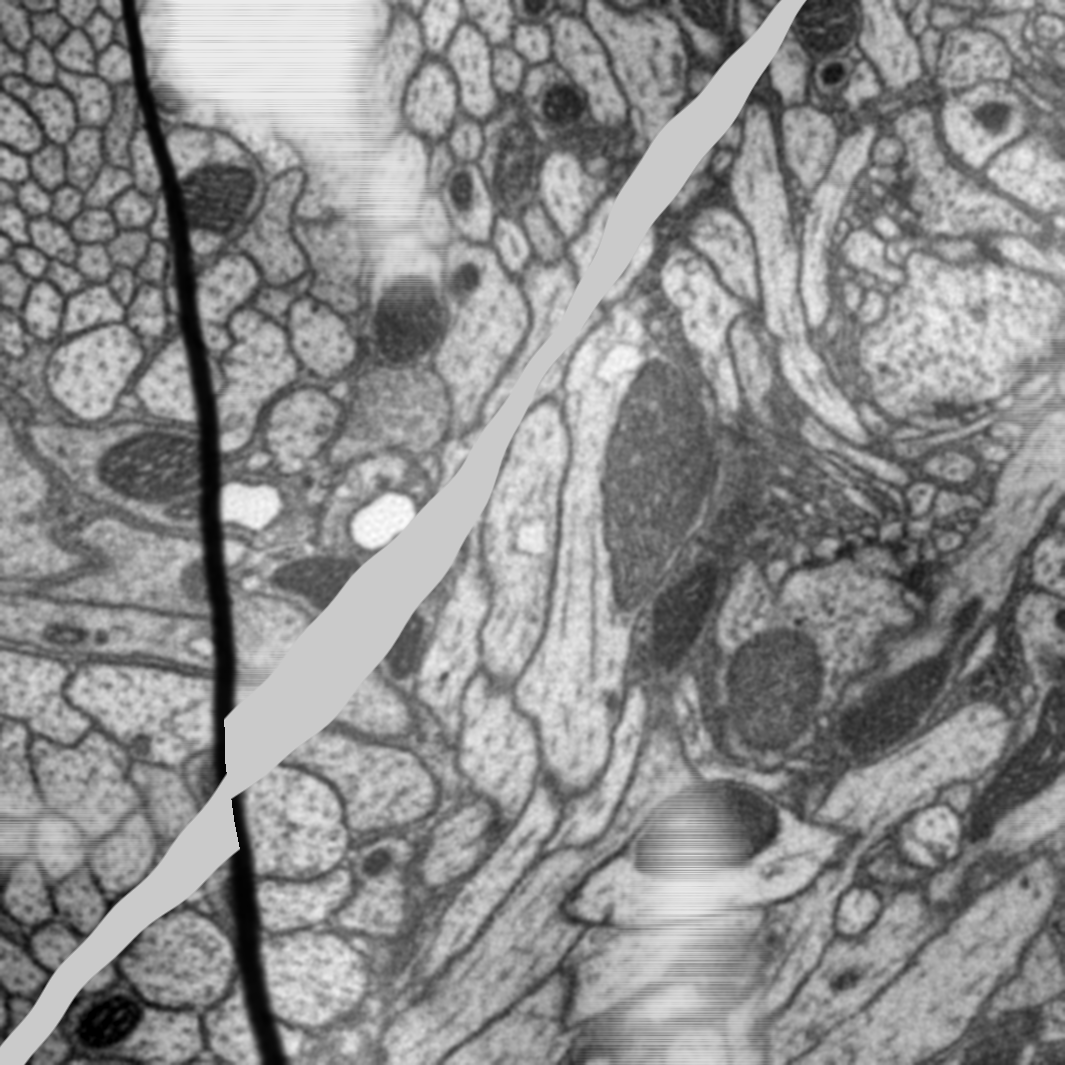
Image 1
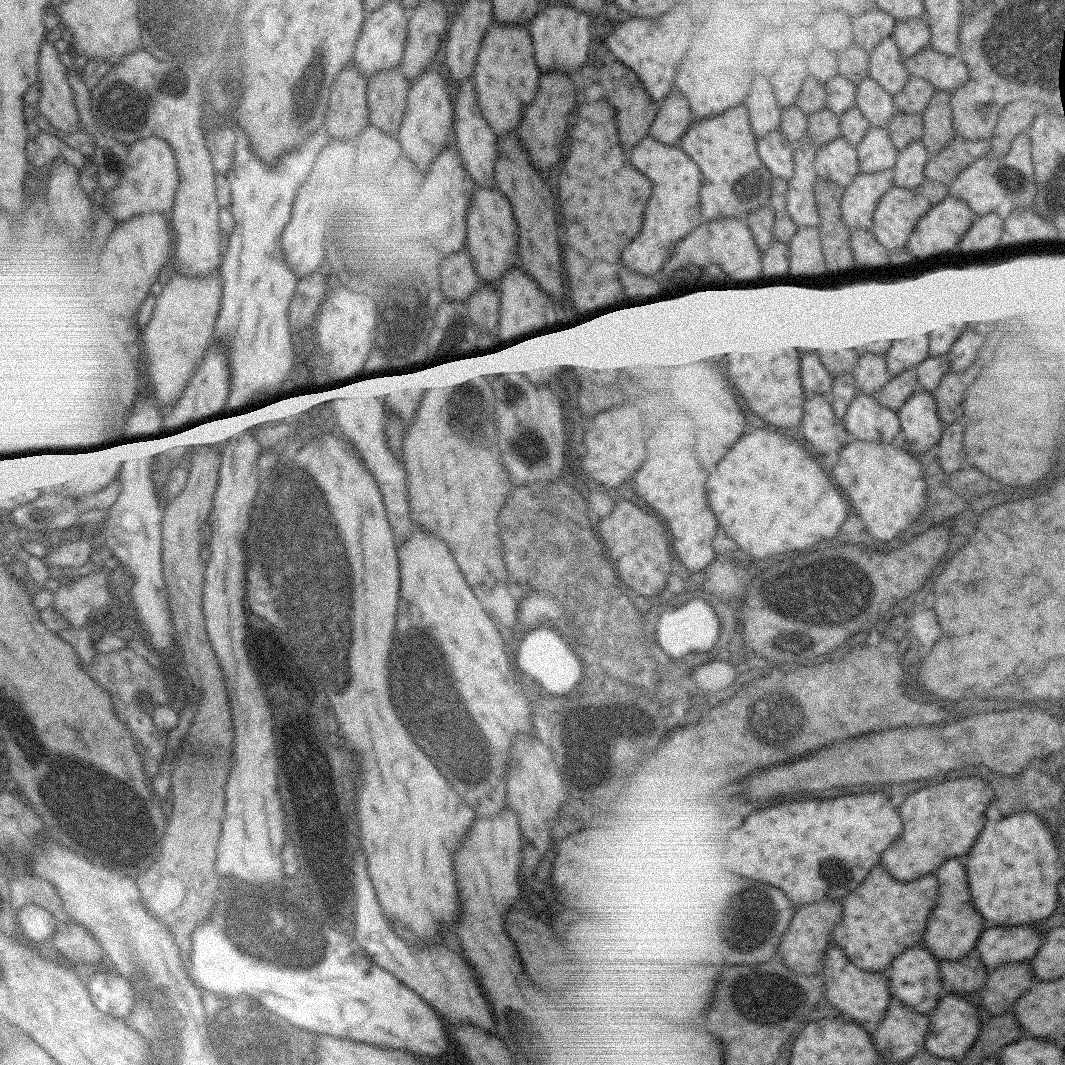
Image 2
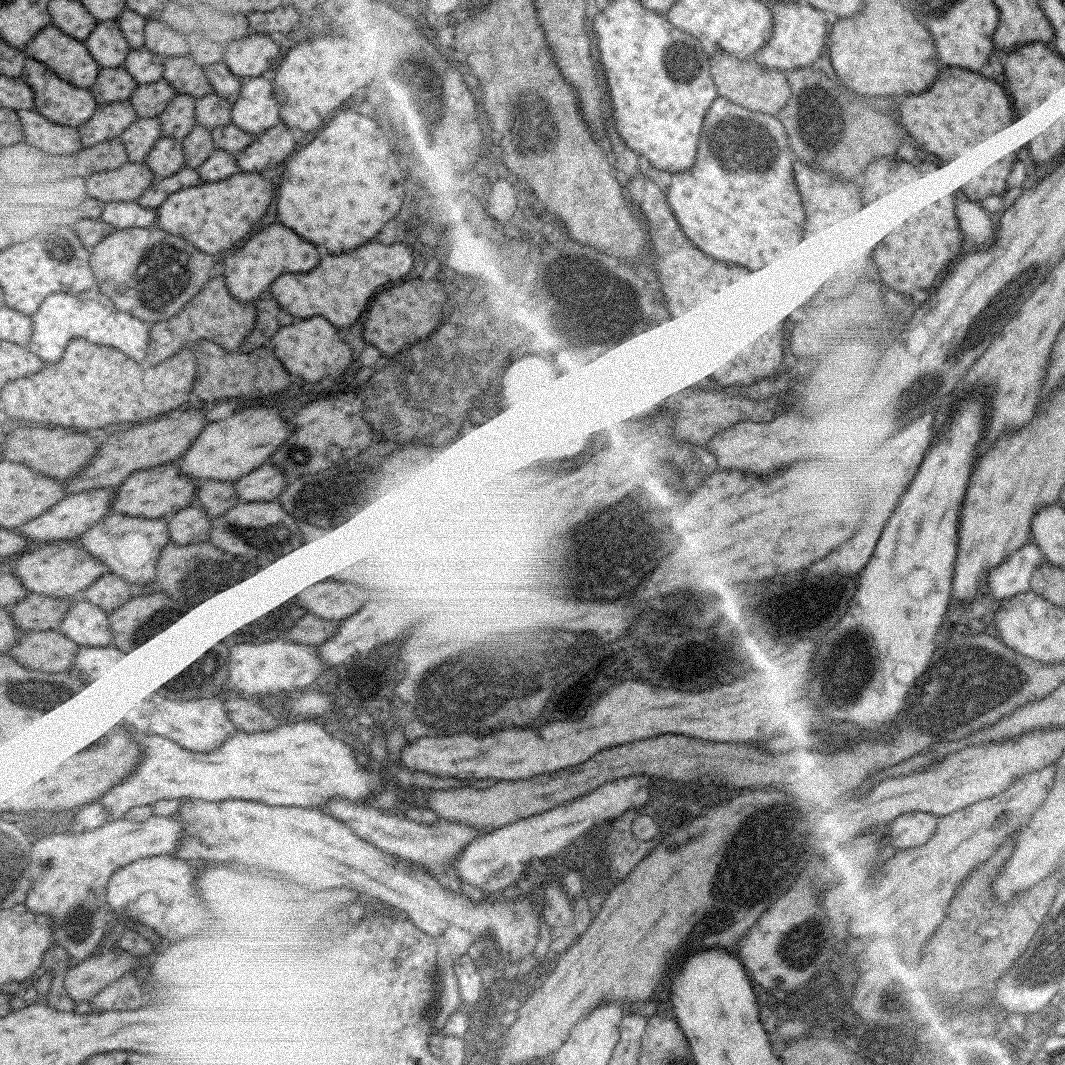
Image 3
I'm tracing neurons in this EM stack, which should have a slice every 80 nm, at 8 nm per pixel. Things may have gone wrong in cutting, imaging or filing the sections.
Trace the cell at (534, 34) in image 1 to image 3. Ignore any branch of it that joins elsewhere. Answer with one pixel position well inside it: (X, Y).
(88, 625)

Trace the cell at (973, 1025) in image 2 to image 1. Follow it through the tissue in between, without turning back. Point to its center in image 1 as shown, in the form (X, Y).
(27, 896)

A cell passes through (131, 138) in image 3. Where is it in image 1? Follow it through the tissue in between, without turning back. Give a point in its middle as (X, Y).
(111, 182)

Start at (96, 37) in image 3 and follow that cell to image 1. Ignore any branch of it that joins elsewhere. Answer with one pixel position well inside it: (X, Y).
(0, 162)

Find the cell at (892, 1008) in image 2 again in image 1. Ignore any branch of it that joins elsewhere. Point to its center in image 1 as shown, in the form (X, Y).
(79, 903)

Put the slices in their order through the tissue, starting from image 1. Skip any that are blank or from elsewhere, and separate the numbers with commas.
1, 2, 3

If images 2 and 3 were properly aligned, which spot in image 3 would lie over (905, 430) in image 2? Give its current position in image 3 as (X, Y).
(265, 71)

